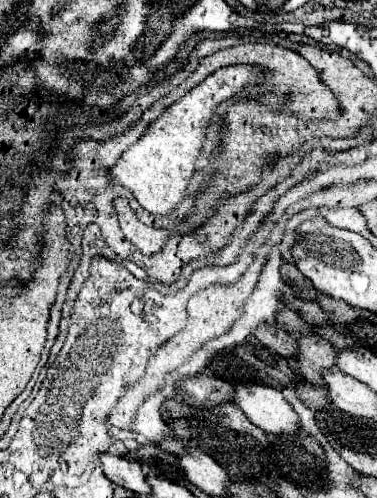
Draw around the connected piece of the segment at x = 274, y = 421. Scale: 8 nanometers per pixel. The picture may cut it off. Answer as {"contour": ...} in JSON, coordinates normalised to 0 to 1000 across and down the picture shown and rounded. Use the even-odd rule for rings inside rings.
{"contour":[[[629,773],[623,809],[634,813],[634,821],[660,837],[668,849],[708,869],[724,869],[724,873],[788,873],[788,869],[798,869],[793,833],[751,801],[751,789],[740,781],[724,781],[708,773]]]}

